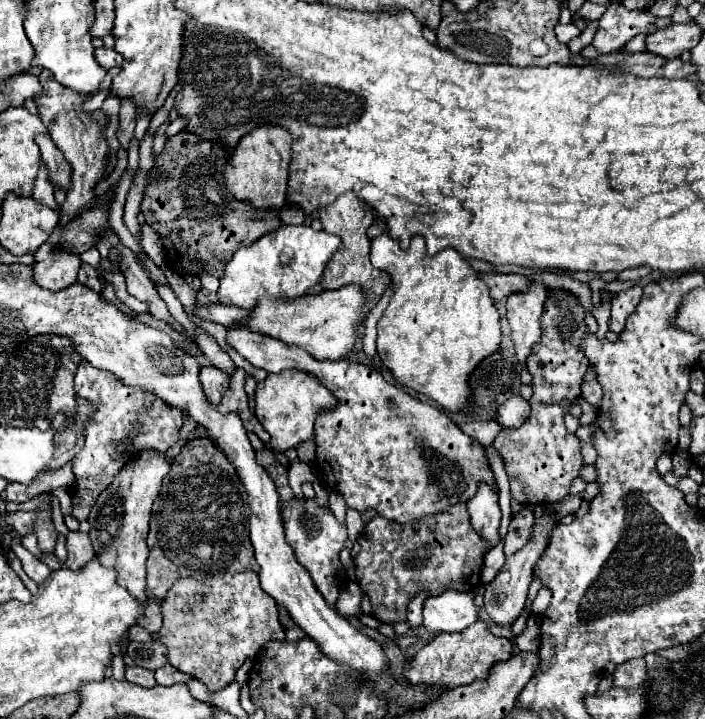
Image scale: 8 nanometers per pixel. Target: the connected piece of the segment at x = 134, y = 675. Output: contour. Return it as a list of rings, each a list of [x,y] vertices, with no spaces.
[[[126,667],[126,681],[142,685],[142,687],[154,687],[154,671],[142,669],[142,667]]]

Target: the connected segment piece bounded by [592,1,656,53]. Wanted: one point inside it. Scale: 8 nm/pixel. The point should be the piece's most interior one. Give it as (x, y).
(617, 26)

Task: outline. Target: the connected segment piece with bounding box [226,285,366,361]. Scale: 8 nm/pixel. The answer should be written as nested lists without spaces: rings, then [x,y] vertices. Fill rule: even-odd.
[[[346,285],[334,291],[322,291],[320,295],[304,295],[296,299],[258,299],[250,309],[246,321],[238,321],[226,329],[246,327],[252,333],[274,337],[286,345],[298,345],[308,351],[314,359],[338,361],[352,351],[364,337],[364,317],[360,315],[366,295],[356,285]]]

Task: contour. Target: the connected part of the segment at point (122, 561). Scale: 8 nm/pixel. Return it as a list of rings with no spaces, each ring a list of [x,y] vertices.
[[[144,453],[136,465],[124,469],[124,475],[116,475],[114,485],[104,491],[96,505],[92,507],[92,515],[88,517],[90,523],[90,541],[96,553],[96,559],[104,567],[116,569],[118,577],[116,583],[126,587],[130,595],[144,603],[146,597],[146,535],[148,535],[148,523],[150,523],[150,509],[154,499],[160,493],[162,479],[168,475],[170,463],[166,463],[166,457],[160,453]]]

